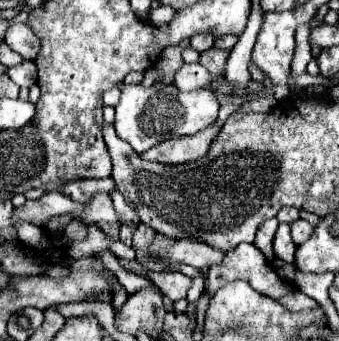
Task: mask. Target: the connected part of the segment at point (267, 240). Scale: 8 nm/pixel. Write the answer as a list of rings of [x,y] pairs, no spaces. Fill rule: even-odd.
[[[270,218],[266,220],[258,232],[256,232],[256,248],[262,250],[262,254],[272,262],[274,260],[274,250],[272,250],[272,240],[274,240],[274,234],[276,234],[276,228],[278,228],[278,220],[276,218]]]

